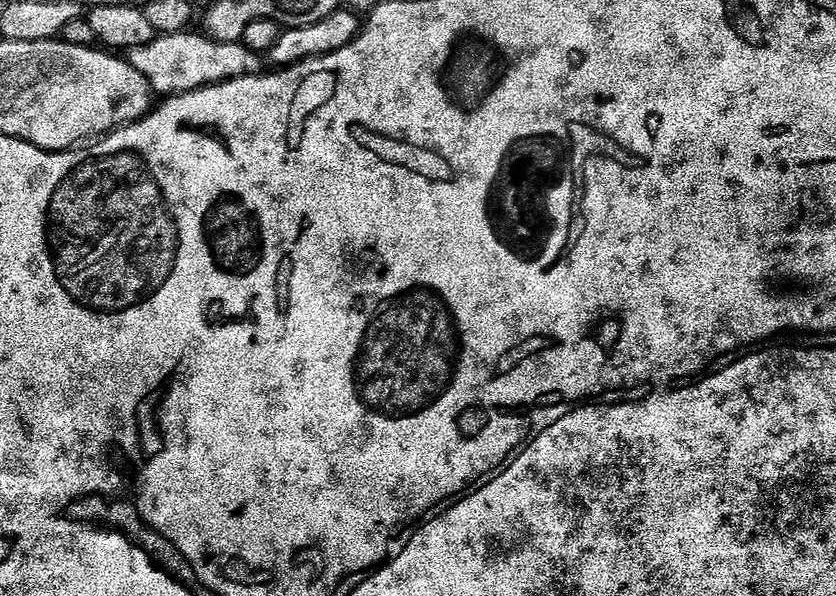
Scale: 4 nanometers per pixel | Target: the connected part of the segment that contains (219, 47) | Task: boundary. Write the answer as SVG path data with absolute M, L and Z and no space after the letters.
M185 30L157 35L146 46L133 48L126 59L134 70L145 76L153 91L161 97L179 96L182 92L193 92L209 88L212 84L224 84L243 76L259 76L265 71L261 53L251 52L243 42L220 44L207 34Z

